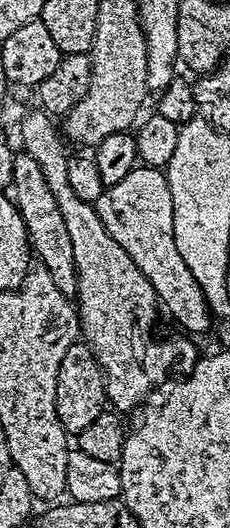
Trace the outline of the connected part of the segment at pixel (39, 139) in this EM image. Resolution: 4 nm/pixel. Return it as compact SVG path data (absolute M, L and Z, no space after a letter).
M32 109L19 125L19 137L23 140L21 149L41 167L45 183L49 185L49 191L53 191L61 211L61 219L65 219L65 231L69 231L73 243L75 274L79 277L75 291L81 337L103 369L108 402L120 414L127 415L130 409L140 408L139 400L150 391L151 384L161 380L175 364L179 364L183 375L195 368L195 345L179 337L158 341L151 334L161 305L153 291L153 283L141 275L141 267L129 259L125 247L105 231L94 204L90 200L83 201L82 195L75 190L67 170L68 146L56 122L42 109Z

